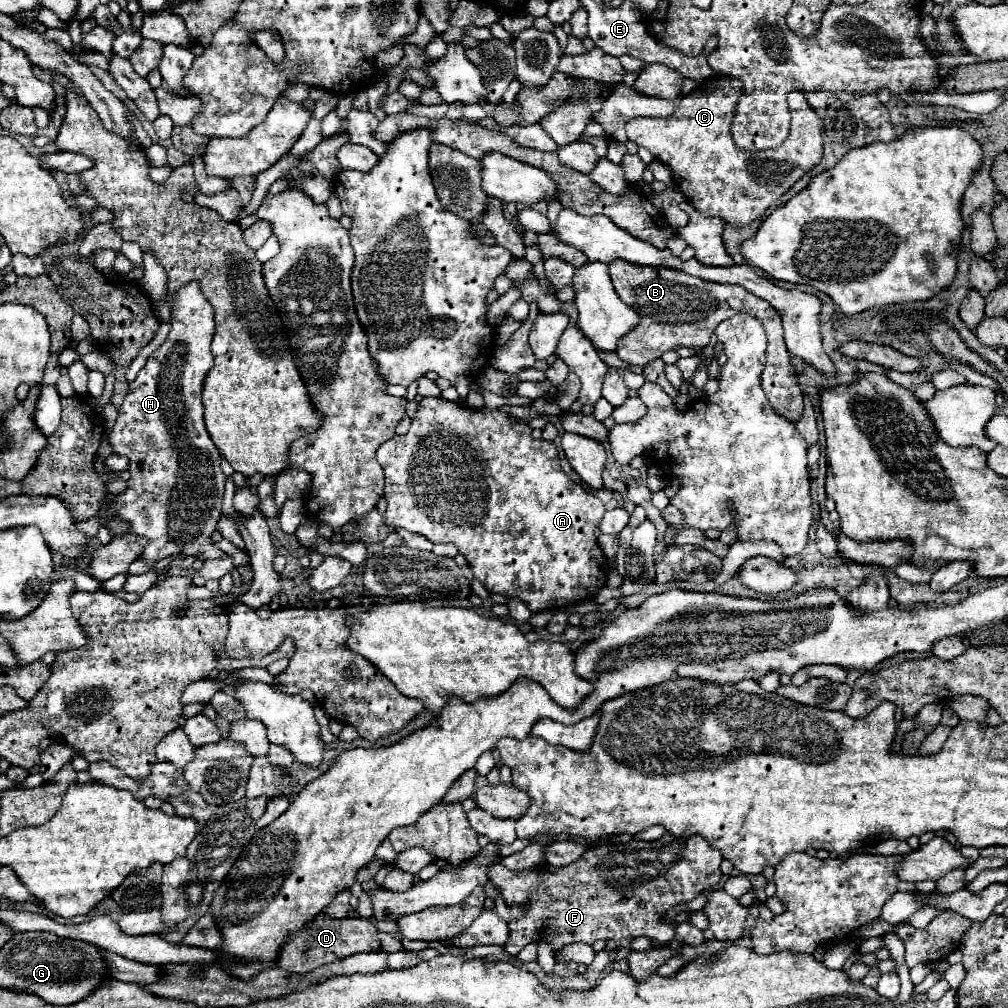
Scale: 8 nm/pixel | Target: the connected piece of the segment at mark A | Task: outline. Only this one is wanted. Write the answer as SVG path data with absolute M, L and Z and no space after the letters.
M423 398L419 402L417 414L411 420L411 428L405 436L393 436L391 440L387 440L379 450L377 450L377 462L381 464L383 472L385 472L385 498L387 498L387 514L385 514L385 522L393 528L405 528L409 532L417 532L421 536L425 536L427 540L435 542L435 544L455 544L457 550L465 556L465 560L469 562L475 578L489 590L489 592L497 592L503 594L507 598L521 598L531 612L543 612L543 610L557 610L557 608L565 608L569 604L579 604L585 600L595 598L595 594L605 586L607 580L607 572L609 572L609 564L607 558L603 556L603 550L597 544L595 538L595 528L601 522L605 508L603 502L587 492L583 486L571 482L565 472L559 466L559 458L557 458L557 448L553 442L549 440L535 440L531 436L531 428L527 426L527 422L519 420L515 424L511 424L509 420L511 416L507 412L501 410L471 410L465 404L459 402L447 402L443 398Z

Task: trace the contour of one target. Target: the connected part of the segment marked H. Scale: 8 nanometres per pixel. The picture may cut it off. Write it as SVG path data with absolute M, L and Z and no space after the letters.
M143 254L143 266L145 274L139 280L139 288L149 298L165 300L173 308L175 318L171 320L171 332L167 340L149 356L139 376L129 384L129 392L123 404L119 406L117 422L105 436L105 440L113 448L113 454L125 456L129 460L127 472L131 478L127 480L125 492L107 494L109 502L101 504L99 520L107 520L105 526L109 526L111 520L123 520L129 526L129 532L147 538L147 546L141 554L141 560L149 568L153 568L159 560L175 558L179 554L193 560L209 560L223 556L223 552L215 548L211 534L217 530L217 522L223 516L221 504L227 478L219 464L221 454L205 428L203 404L201 404L203 380L207 372L213 368L213 354L211 354L211 338L215 332L213 308L197 290L197 282L187 284L185 288L179 290L179 294L167 298L165 270L161 268L161 264L157 264L157 260L153 260L153 254Z

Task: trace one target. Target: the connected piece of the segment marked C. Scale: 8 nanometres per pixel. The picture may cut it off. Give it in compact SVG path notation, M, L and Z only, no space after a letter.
M715 74L683 96L671 116L637 116L627 124L627 138L647 148L655 160L671 170L673 182L695 210L703 216L719 216L729 224L749 224L761 218L783 192L819 164L823 154L821 120L805 100L805 94L797 90L789 92L791 134L785 144L769 152L741 152L729 138L729 120L742 93L741 80Z

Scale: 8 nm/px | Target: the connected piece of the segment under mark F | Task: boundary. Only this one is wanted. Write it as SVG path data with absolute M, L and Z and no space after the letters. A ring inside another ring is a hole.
M663 834L659 840L645 842L631 838L625 844L605 844L585 852L577 862L569 866L539 866L533 870L517 872L513 870L513 906L529 904L531 910L525 918L515 920L509 930L513 932L513 956L529 942L549 942L553 950L559 950L571 942L587 942L595 940L623 940L649 936L659 940L661 944L669 944L673 940L673 924L663 924L661 916L673 908L675 904L693 900L697 894L713 890L719 882L719 862L723 860L721 852L711 848L703 836L689 836L687 840L677 840L673 834ZM537 934L543 938L537 940Z

